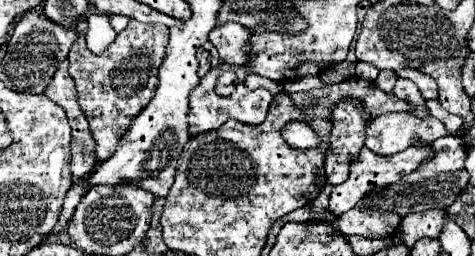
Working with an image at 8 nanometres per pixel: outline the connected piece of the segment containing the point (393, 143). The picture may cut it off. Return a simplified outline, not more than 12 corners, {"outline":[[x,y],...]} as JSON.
{"outline":[[409,112],[371,120],[365,146],[381,156],[431,144],[449,132],[437,118]]}

